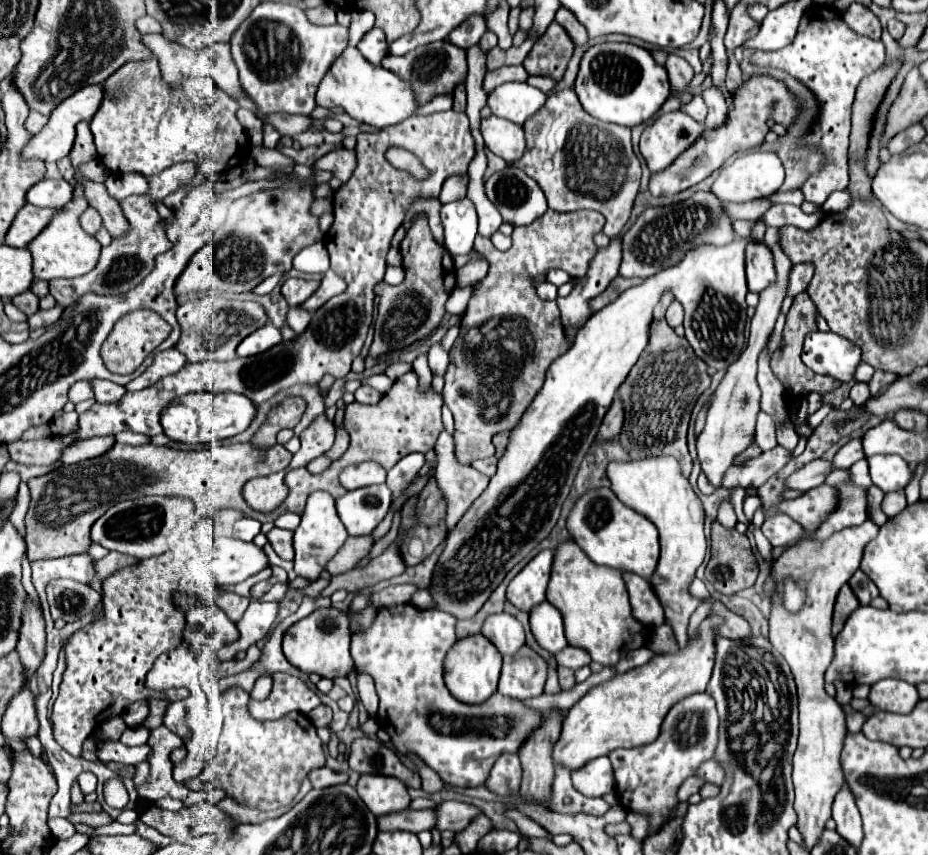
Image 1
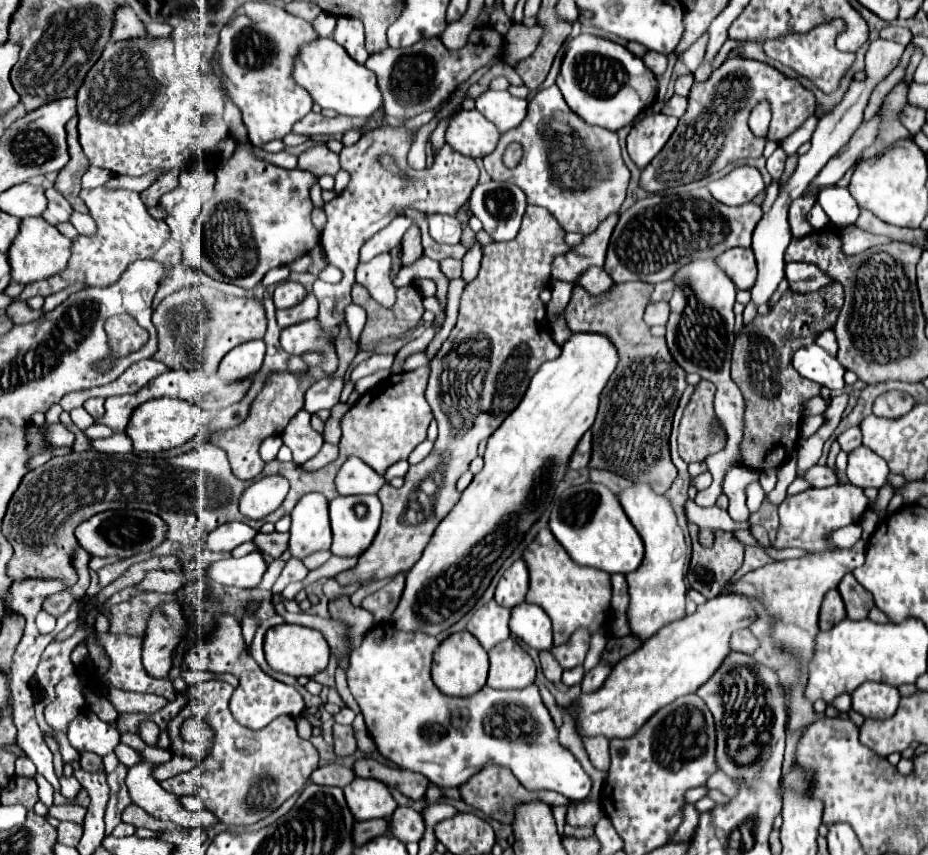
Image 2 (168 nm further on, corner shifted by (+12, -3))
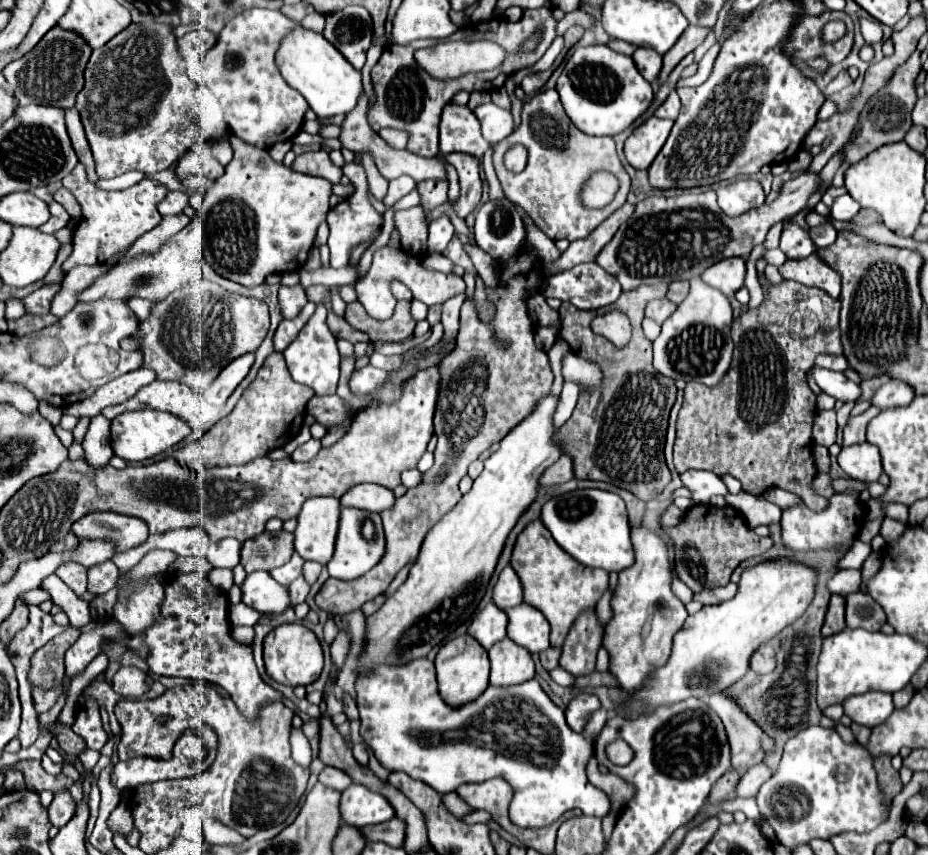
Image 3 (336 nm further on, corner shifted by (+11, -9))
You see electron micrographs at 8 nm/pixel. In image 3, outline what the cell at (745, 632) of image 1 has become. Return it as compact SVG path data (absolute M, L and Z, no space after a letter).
M764 644L764 648L760 648L752 660L750 660L750 668L758 674L770 674L776 668L776 652L770 644Z

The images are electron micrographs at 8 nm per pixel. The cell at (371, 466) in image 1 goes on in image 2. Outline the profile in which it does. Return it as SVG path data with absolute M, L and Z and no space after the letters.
M349 456L335 478L335 488L343 496L377 494L383 484L385 484L383 476L379 476L375 470L371 470L371 466L367 466L357 456Z

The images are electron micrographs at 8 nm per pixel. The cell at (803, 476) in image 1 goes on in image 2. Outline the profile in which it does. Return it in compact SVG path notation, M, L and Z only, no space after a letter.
M811 466L809 470L805 470L803 478L813 486L813 488L827 488L837 484L837 476L831 468L827 466Z

